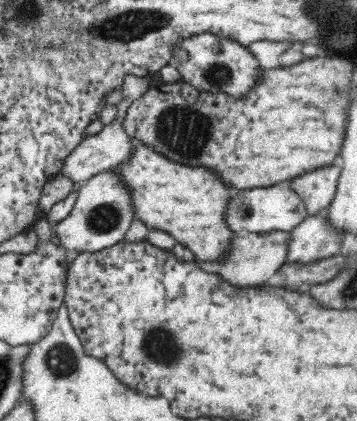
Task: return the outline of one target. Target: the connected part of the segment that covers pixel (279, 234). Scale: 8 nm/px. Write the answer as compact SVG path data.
M274 230L268 233L243 233L231 244L231 253L220 263L217 273L230 284L263 286L266 279L287 262L290 233Z

